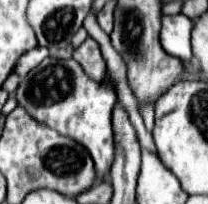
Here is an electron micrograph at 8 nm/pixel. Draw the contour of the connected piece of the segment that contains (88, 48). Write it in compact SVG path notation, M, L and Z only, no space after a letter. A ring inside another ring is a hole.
M87 37L73 53L73 59L85 69L85 73L95 79L97 83L101 83L105 77L107 77L107 65L101 57L101 51L99 51L99 43L91 37Z

